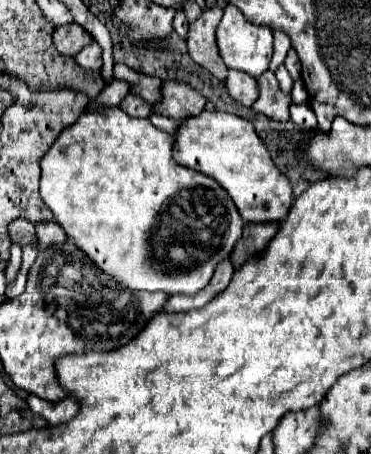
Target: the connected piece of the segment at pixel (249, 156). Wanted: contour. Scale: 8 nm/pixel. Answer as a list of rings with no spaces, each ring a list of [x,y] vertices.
[[[202,111],[184,119],[174,133],[174,159],[194,171],[216,179],[236,203],[244,221],[264,223],[282,221],[292,205],[292,185],[284,173],[278,171],[266,145],[256,135],[250,121],[222,113],[222,111]]]

